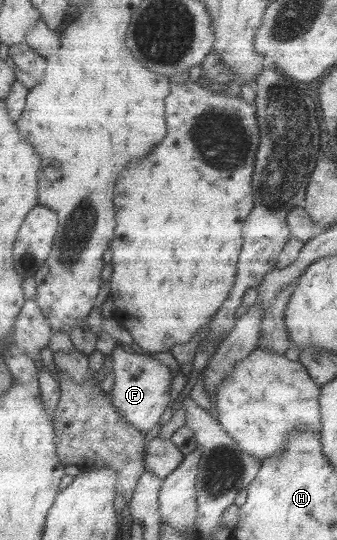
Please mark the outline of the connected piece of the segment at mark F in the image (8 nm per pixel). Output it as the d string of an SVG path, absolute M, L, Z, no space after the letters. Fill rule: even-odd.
M117 344L113 347L110 356L113 388L109 393L109 401L125 422L145 435L151 427L155 426L163 410L172 403L169 395L171 372L167 366L145 355L145 352L143 354L125 352Z

